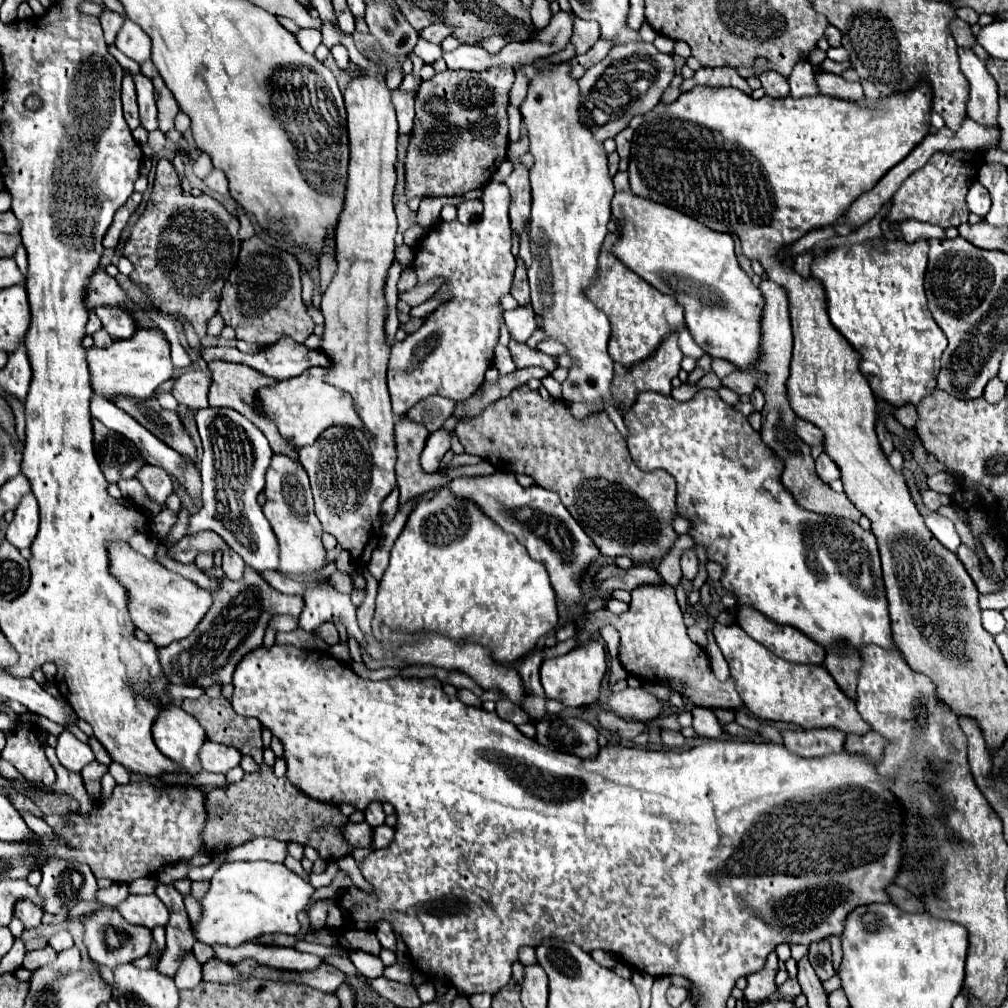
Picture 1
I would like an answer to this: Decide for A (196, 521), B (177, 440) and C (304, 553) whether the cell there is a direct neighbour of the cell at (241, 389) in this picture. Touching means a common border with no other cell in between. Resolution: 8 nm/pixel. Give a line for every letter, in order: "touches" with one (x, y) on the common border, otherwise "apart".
A: touches (249, 419)
B: apart
C: touches (285, 455)

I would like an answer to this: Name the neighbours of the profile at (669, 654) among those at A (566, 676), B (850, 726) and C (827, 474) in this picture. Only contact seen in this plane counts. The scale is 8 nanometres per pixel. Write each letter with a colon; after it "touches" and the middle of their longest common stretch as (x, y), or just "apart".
A: touches (586, 643)
B: touches (737, 690)
C: apart

